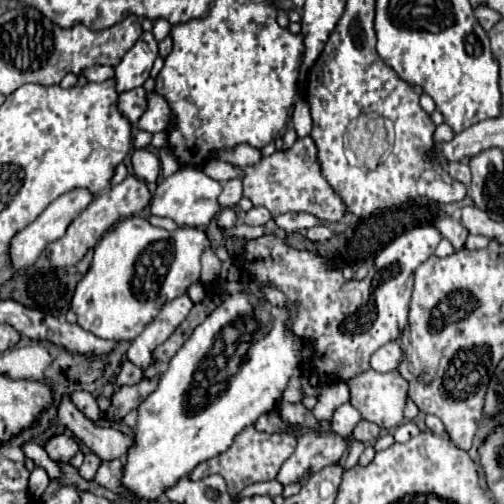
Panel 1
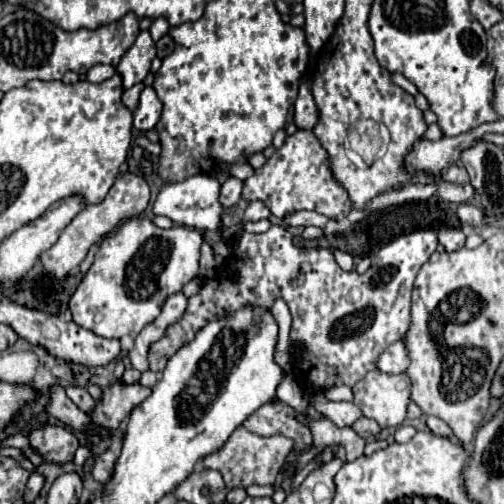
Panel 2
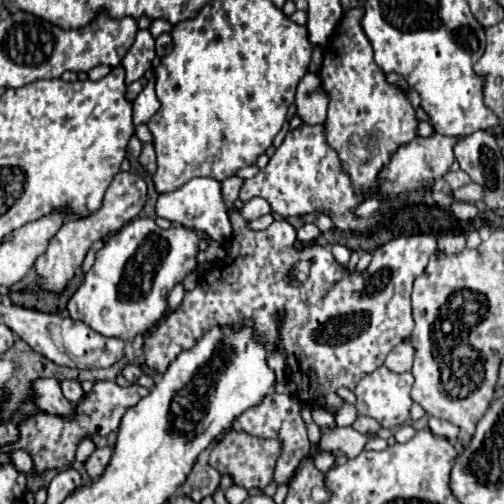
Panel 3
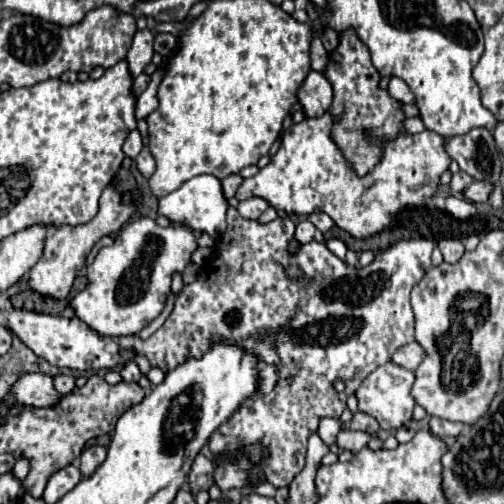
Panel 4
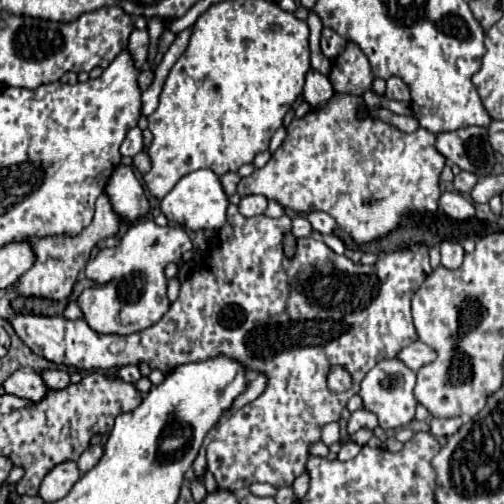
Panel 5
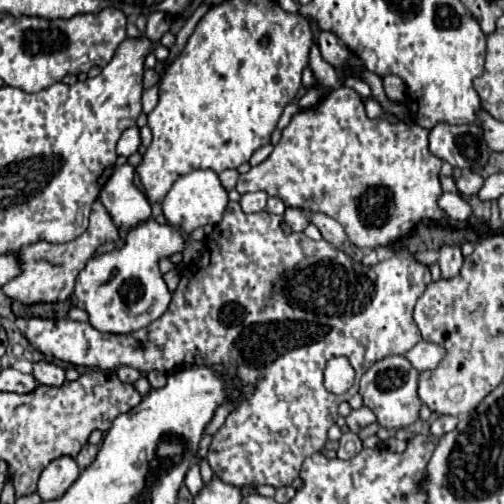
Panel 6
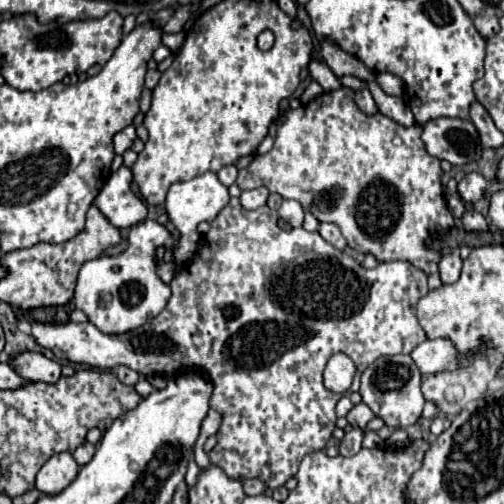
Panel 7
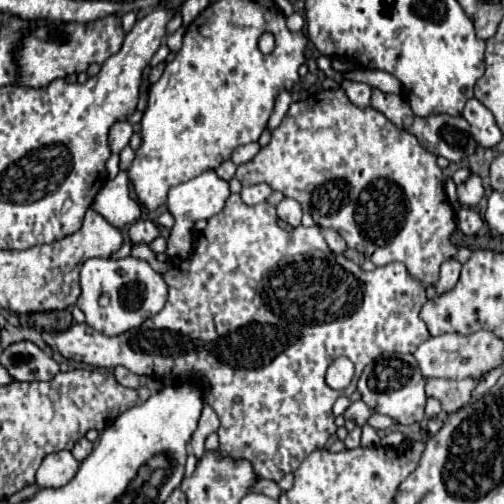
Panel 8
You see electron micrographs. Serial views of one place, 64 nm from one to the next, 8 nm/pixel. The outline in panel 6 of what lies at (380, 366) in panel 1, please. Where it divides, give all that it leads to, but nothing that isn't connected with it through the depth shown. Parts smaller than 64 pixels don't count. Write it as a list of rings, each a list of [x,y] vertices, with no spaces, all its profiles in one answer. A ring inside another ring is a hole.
[[[422,340],[404,356],[414,364],[414,368],[418,372],[424,372],[424,370],[432,370],[432,368],[436,368],[436,364],[440,364],[440,360],[444,358],[444,348],[440,348],[440,344]]]

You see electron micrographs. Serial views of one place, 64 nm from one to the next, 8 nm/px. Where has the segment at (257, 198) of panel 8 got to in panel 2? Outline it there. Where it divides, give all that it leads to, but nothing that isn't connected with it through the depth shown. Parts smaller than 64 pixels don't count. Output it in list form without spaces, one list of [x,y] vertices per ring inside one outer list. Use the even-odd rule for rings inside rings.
[[[254,200],[248,204],[248,208],[244,210],[244,222],[256,222],[256,220],[262,220],[262,218],[268,218],[270,216],[270,210],[260,202],[260,200]]]

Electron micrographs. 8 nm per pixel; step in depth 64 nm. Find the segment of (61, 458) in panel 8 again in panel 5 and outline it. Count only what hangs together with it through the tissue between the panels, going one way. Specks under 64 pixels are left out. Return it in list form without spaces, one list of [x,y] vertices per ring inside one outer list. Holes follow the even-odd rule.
[[[64,462],[64,464],[56,464],[56,468],[52,468],[42,484],[40,484],[40,492],[38,496],[44,500],[44,502],[52,502],[52,500],[60,500],[64,498],[72,484],[76,484],[76,480],[80,478],[80,472],[78,472],[78,466],[76,462]]]

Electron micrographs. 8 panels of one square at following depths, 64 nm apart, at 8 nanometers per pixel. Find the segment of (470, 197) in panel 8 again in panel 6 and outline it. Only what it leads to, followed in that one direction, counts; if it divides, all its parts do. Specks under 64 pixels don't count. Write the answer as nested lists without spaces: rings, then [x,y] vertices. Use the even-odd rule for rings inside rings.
[[[462,172],[462,176],[456,180],[456,188],[462,196],[476,196],[476,192],[482,188],[484,178],[476,172]]]

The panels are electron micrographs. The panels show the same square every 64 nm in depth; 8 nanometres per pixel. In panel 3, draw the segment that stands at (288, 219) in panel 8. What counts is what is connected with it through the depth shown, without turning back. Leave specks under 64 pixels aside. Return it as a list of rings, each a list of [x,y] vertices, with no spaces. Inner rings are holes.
[[[304,224],[302,228],[298,228],[298,240],[300,242],[312,242],[318,234],[320,234],[320,230],[314,224]]]

